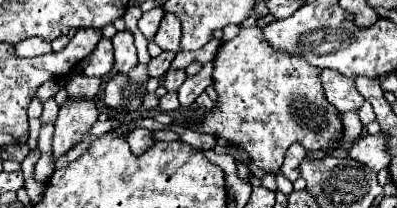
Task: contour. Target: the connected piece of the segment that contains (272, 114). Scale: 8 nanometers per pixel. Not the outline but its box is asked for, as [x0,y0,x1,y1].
[174,16,342,172]

